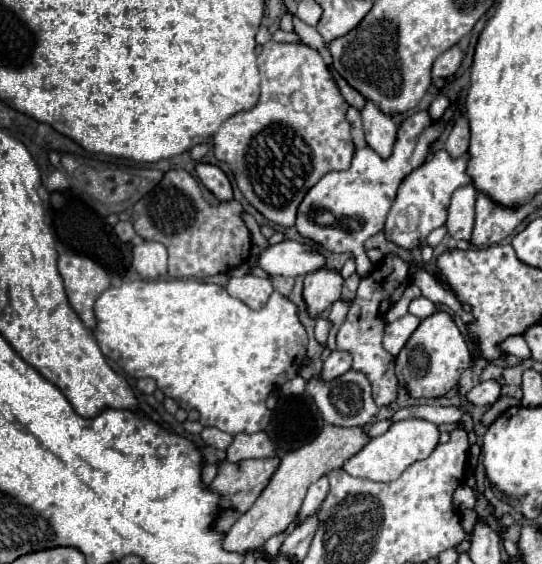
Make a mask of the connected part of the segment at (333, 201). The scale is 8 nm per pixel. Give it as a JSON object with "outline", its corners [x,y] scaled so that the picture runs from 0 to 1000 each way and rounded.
{"outline":[[[830,190],[812,218],[797,218],[790,197],[771,197],[760,207],[753,207],[742,225],[734,229],[734,246],[723,268],[720,282],[705,282],[694,275],[683,261],[657,264],[649,296],[638,303],[609,303],[601,307],[561,349],[550,371],[546,385],[546,406],[557,420],[576,424],[579,431],[594,434],[605,445],[616,449],[649,449],[661,466],[661,488],[675,491],[686,484],[686,466],[675,456],[672,431],[701,413],[708,406],[712,381],[720,374],[720,363],[731,349],[731,335],[738,321],[760,307],[768,296],[775,296],[790,275],[793,257],[812,243],[823,218],[830,215],[838,193]]]}

